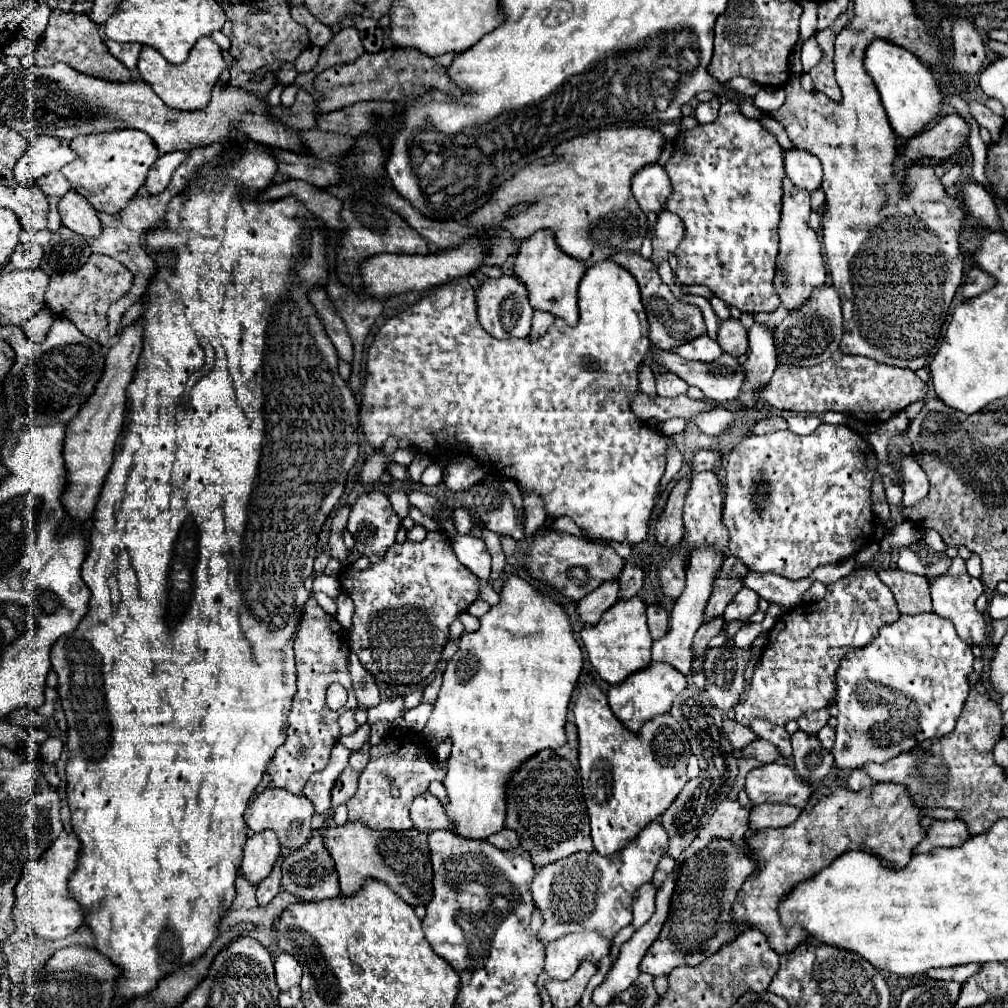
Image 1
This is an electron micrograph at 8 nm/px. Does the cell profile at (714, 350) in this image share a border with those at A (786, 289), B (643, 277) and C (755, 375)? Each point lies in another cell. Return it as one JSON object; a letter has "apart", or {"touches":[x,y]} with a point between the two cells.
{"A":"apart","B":{"touches":[690,341]},"C":"apart"}

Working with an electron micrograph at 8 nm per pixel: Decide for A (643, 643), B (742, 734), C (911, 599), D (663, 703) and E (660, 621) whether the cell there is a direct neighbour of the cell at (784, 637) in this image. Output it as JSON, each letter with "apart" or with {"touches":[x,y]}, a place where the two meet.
{"A":"apart","B":{"touches":[741,723]},"C":{"touches":[890,590]},"D":"apart","E":"apart"}

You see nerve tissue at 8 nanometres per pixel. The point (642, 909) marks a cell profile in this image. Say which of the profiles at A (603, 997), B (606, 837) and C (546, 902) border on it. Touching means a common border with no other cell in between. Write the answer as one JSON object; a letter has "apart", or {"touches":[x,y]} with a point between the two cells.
{"A":{"touches":[652,913]},"B":"apart","C":{"touches":[632,899]}}

